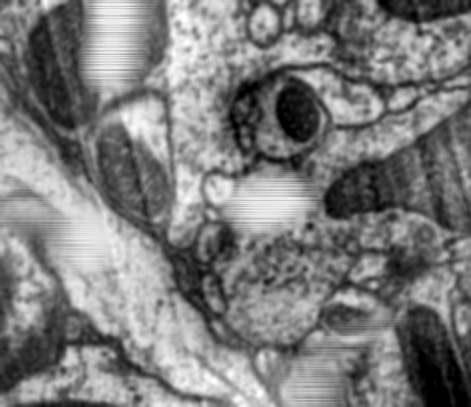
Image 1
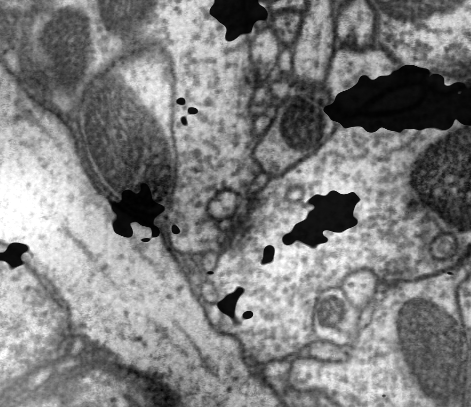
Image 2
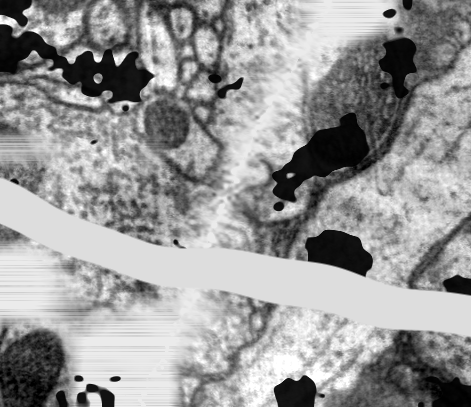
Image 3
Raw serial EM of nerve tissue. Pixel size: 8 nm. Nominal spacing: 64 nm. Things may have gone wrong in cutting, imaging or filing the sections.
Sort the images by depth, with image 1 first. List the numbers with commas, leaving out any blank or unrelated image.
1, 2, 3

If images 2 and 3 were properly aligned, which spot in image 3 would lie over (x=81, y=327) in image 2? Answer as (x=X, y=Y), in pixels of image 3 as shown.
(x=389, y=336)

